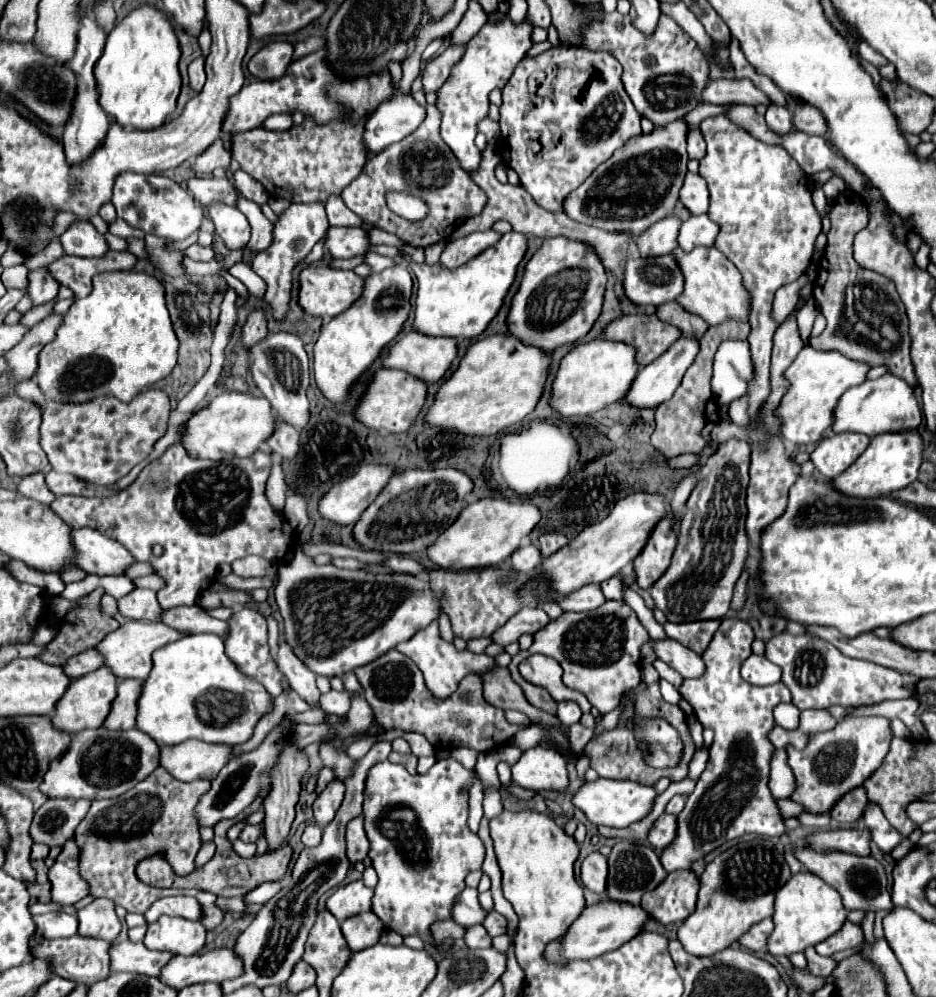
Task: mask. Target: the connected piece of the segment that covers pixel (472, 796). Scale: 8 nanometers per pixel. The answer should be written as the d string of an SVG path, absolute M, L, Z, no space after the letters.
M474 776L473 786L469 791L469 816L468 816L468 826L473 833L477 833L480 825L480 820L483 817L483 787L482 784Z

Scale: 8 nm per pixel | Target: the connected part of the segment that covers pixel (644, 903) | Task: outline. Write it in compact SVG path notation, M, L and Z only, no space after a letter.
M677 870L641 898L641 908L661 924L683 922L695 910L697 892L699 878L691 870Z

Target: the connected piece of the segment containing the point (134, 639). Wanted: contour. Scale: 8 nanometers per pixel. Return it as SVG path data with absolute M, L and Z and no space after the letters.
M129 620L123 626L119 626L115 632L111 632L109 636L105 636L101 640L101 644L97 644L97 650L103 656L103 666L109 668L119 680L127 680L127 678L139 678L145 680L151 672L151 654L169 644L183 638L181 632L165 626L165 624L149 624L149 622L135 622Z

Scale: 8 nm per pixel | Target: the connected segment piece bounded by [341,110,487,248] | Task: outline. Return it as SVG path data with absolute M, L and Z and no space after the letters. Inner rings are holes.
M431 110L425 122L429 124L421 124L405 140L391 144L389 148L385 148L385 152L379 152L377 156L371 156L363 172L341 192L345 206L353 210L357 216L361 216L363 222L371 222L377 228L397 234L405 244L421 246L421 248L427 248L431 244L445 240L469 216L481 214L487 202L485 192L481 192L481 188L473 184L469 172L465 172L459 166L459 160L453 156L451 148L441 140L439 136L441 114L437 110ZM415 184L417 184L417 196L421 196L429 208L429 216L425 216L425 220L419 220L419 222L411 222L411 220L405 220L403 216L397 216L395 212L389 212L389 206L385 200L387 192L401 192L401 190L413 192Z

